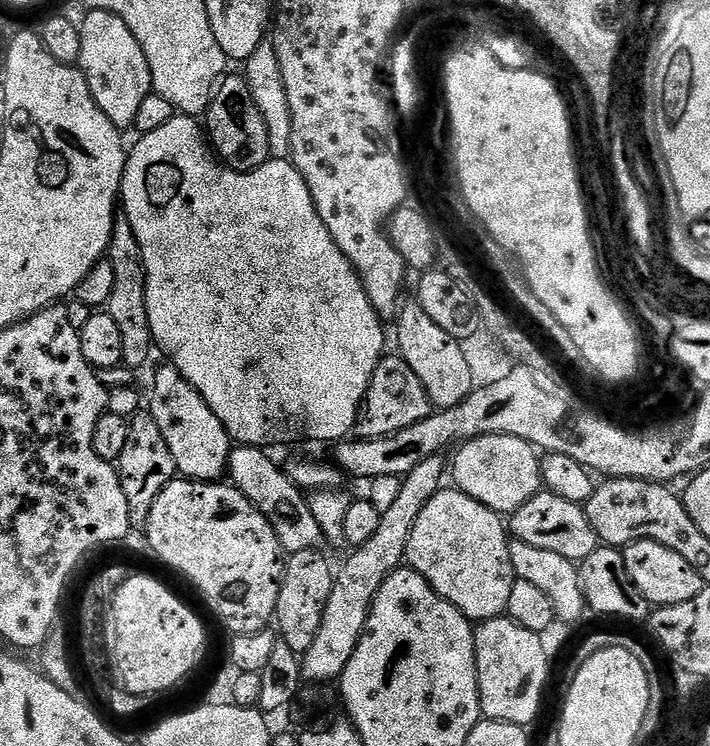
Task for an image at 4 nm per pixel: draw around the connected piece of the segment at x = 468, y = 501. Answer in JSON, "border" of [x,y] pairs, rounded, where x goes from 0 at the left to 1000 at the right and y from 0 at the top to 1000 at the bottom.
{"border":[[[637,651],[621,653],[620,658],[594,678],[594,689],[589,689],[589,700],[583,700],[583,710],[575,728],[573,760],[582,761],[603,784],[628,807],[634,807],[658,831],[680,834],[711,824],[718,812],[718,791],[724,791],[724,780],[730,776],[724,759],[718,753],[718,713],[707,698],[706,688],[679,678],[655,660]]]}

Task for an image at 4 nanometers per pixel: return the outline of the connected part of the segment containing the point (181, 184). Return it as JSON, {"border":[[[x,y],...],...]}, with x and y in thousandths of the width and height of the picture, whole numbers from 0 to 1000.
{"border":[[[251,153],[245,158],[239,158],[239,164],[234,164],[234,169],[227,169],[225,173],[215,177],[201,178],[196,186],[197,189],[192,194],[185,194],[180,205],[169,261],[172,264],[173,288],[183,298],[183,303],[189,303],[189,319],[194,319],[194,330],[200,335],[200,351],[206,362],[206,418],[211,421],[211,442],[214,444],[218,465],[224,471],[227,466],[242,481],[238,483],[241,492],[249,493],[256,501],[256,507],[262,507],[262,512],[268,512],[268,517],[273,517],[273,523],[279,523],[279,528],[285,528],[290,544],[296,544],[296,550],[301,550],[301,555],[307,555],[317,579],[334,597],[372,601],[379,598],[377,595],[423,595],[427,590],[468,590],[466,592],[477,592],[486,588],[504,567],[513,529],[518,527],[518,519],[521,517],[521,507],[527,507],[527,496],[544,476],[544,468],[541,468],[542,430],[527,416],[513,382],[507,378],[507,369],[501,366],[501,358],[490,350],[487,340],[482,340],[482,335],[473,328],[470,319],[465,319],[465,308],[459,308],[459,298],[454,298],[454,292],[442,276],[442,265],[437,260],[425,233],[411,221],[410,213],[392,214],[387,212],[379,213],[376,220],[370,220],[369,224],[361,225],[355,231],[332,231],[307,213],[283,162],[275,155]]]}

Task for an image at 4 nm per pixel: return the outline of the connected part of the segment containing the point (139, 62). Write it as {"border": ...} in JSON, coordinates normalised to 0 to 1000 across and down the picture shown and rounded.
{"border":[[[125,15],[118,28],[111,28],[115,67],[110,90],[127,115],[127,126],[132,137],[170,174],[185,173],[194,158],[194,146],[200,137],[215,127],[211,83],[206,83],[206,72],[200,72],[200,62],[194,51],[189,51],[183,35],[154,16]]]}

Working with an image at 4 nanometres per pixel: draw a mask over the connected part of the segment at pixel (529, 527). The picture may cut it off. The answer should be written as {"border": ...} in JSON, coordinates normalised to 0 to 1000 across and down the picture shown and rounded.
{"border":[[[770,657],[756,660],[752,668],[746,668],[746,673],[730,678],[730,684],[720,688],[718,713],[725,723],[742,727],[746,732],[758,732],[758,737],[792,743],[792,748],[807,753],[831,748],[831,743],[846,733],[837,705],[831,705],[824,677],[797,673],[797,668],[786,668],[786,662]]]}

